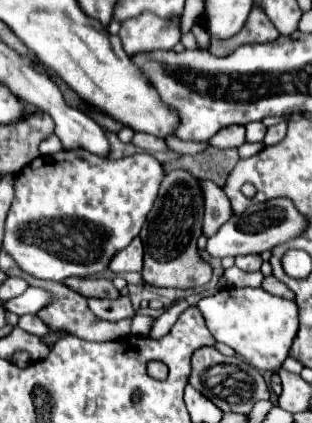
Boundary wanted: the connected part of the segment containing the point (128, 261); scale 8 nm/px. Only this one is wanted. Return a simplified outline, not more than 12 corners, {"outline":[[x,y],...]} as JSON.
{"outline":[[141,238],[109,260],[111,272],[141,272]]}

